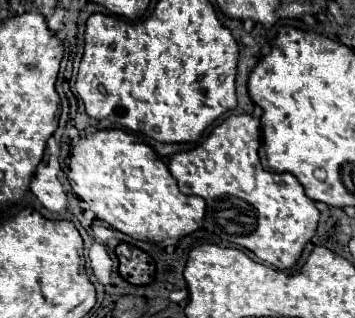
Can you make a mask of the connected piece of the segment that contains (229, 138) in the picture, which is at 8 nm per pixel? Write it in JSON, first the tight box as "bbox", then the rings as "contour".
{"bbox":[168,114,320,270],"contour":[[[250,114],[228,116],[204,144],[174,154],[168,168],[184,194],[206,200],[204,228],[208,232],[254,252],[262,262],[278,270],[288,270],[316,234],[320,212],[304,194],[296,176],[268,172],[260,166],[260,132],[260,120]]]}

